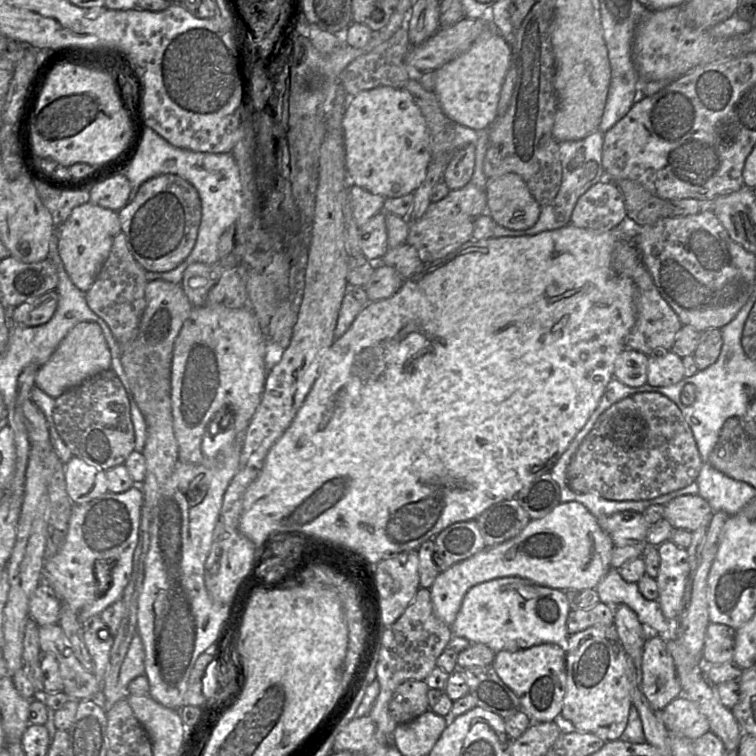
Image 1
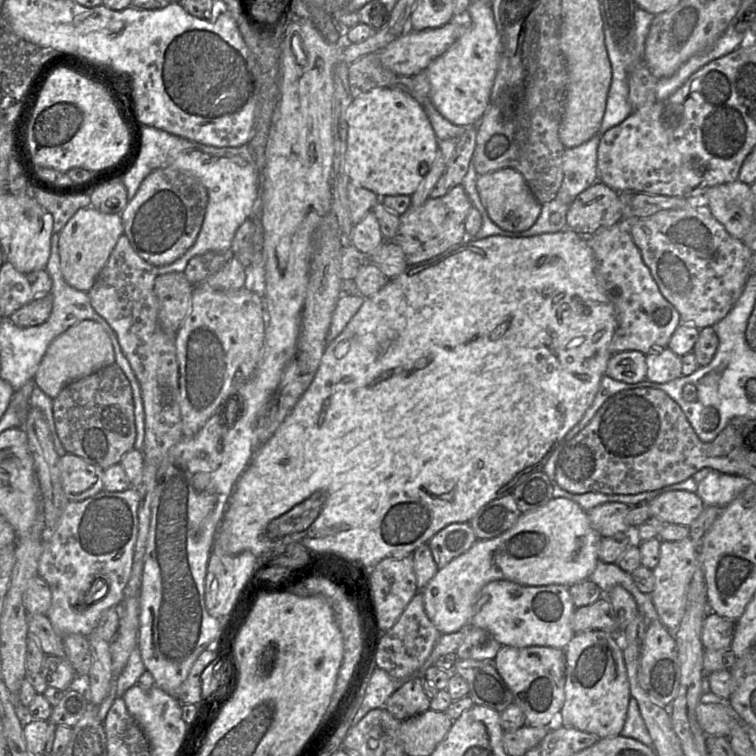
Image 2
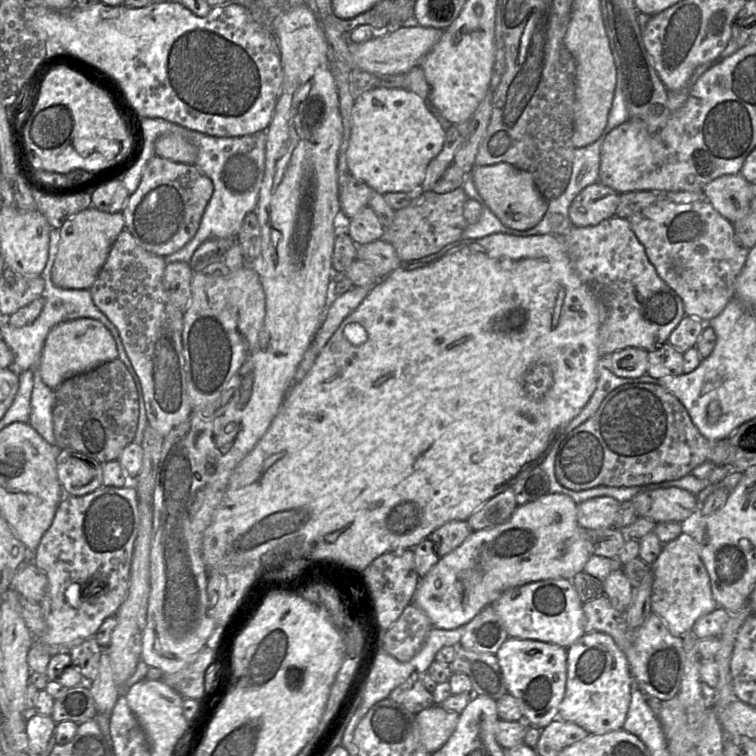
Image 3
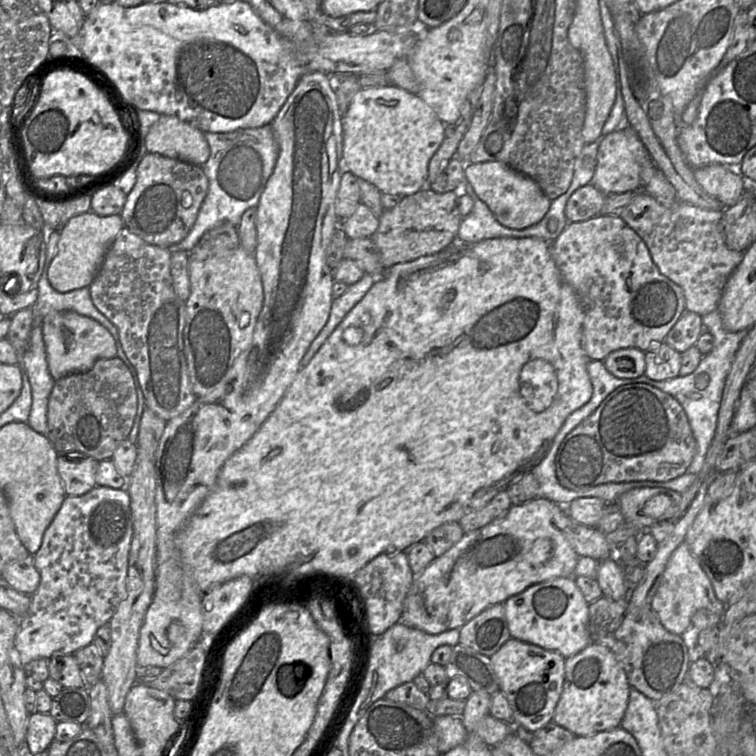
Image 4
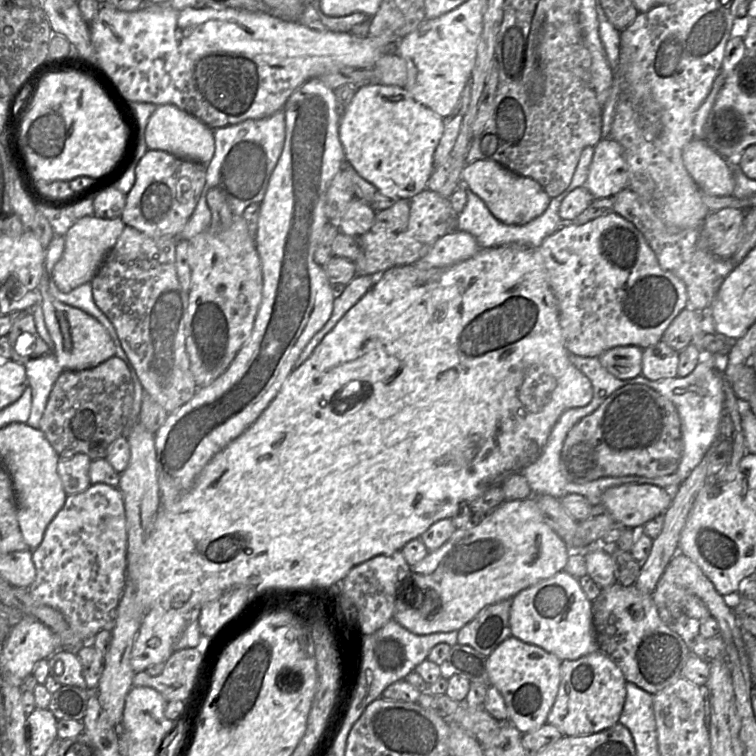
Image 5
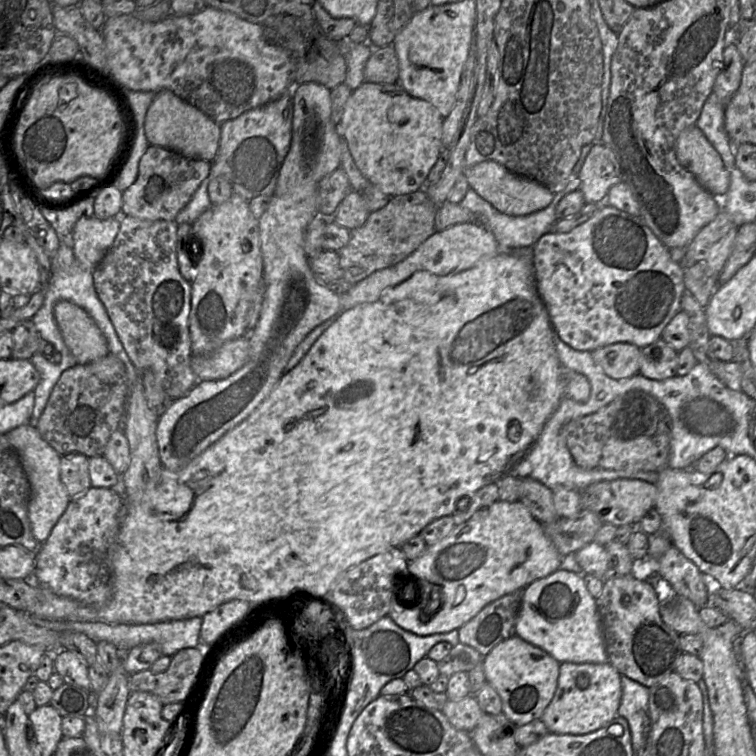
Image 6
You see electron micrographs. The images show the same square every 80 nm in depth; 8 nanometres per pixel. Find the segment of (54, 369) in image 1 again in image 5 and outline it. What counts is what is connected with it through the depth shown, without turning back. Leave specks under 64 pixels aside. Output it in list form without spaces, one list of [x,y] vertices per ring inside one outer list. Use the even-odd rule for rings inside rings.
[[[43,275],[37,287],[45,325],[54,343],[57,362],[64,370],[80,371],[96,367],[115,356],[116,348],[107,330],[91,315],[64,304],[49,293],[49,276]]]

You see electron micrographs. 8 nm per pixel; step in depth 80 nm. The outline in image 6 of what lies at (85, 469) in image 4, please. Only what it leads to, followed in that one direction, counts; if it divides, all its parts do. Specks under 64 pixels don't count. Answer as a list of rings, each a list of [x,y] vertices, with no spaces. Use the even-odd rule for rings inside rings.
[[[81,453],[60,455],[60,479],[71,498],[84,493],[92,486],[89,458]]]

